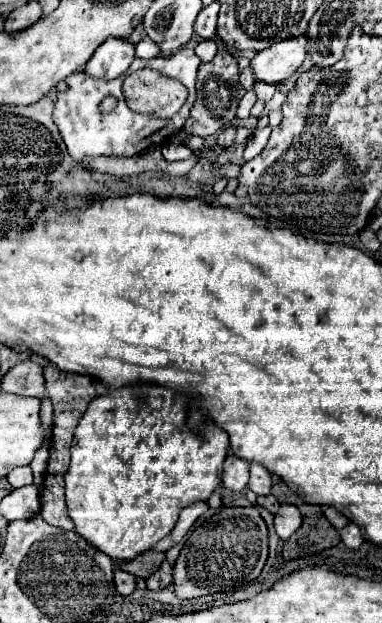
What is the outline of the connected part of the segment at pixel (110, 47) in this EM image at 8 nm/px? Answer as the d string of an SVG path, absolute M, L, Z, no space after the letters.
M111 37L97 47L97 51L93 53L93 57L85 67L85 73L93 75L95 79L115 79L129 69L133 59L135 59L135 47L127 39L123 41Z

